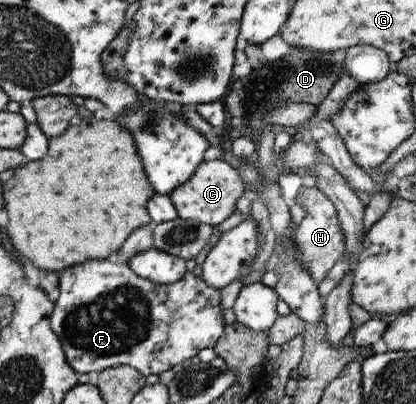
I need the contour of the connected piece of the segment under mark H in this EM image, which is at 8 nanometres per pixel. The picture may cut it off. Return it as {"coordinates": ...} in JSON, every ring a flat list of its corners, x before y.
{"coordinates":[[301,186,295,195,295,201,307,209,301,224,296,227,294,241,300,255,301,264,309,270,311,278,319,284,329,274,331,268,338,263,346,253,346,240,342,231,334,203,319,189]]}

